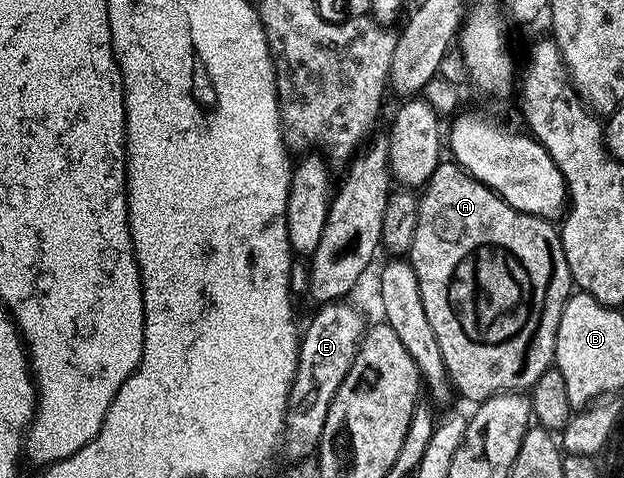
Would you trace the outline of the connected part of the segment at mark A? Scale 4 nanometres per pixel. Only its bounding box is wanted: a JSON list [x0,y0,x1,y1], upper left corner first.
[409,159,573,403]

